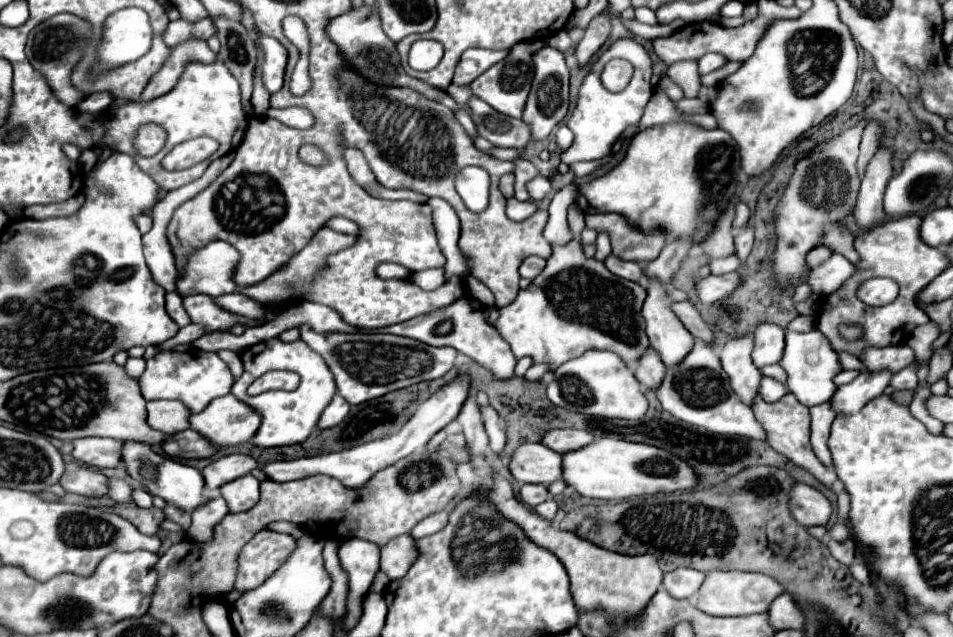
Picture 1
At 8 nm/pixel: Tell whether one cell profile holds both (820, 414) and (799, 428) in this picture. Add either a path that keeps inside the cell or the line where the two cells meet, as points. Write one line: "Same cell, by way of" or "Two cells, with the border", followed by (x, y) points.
Two cells, with the border (810, 408), (810, 441), (812, 449), (814, 450), (814, 455), (826, 467), (832, 467)

